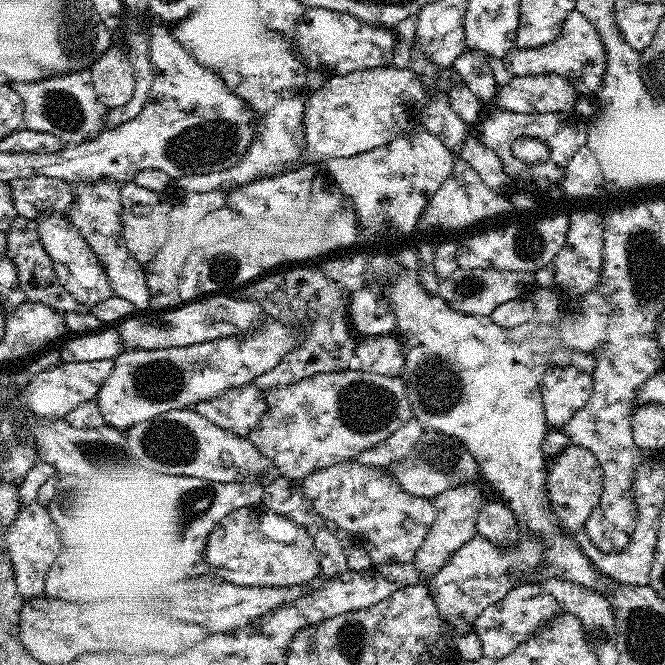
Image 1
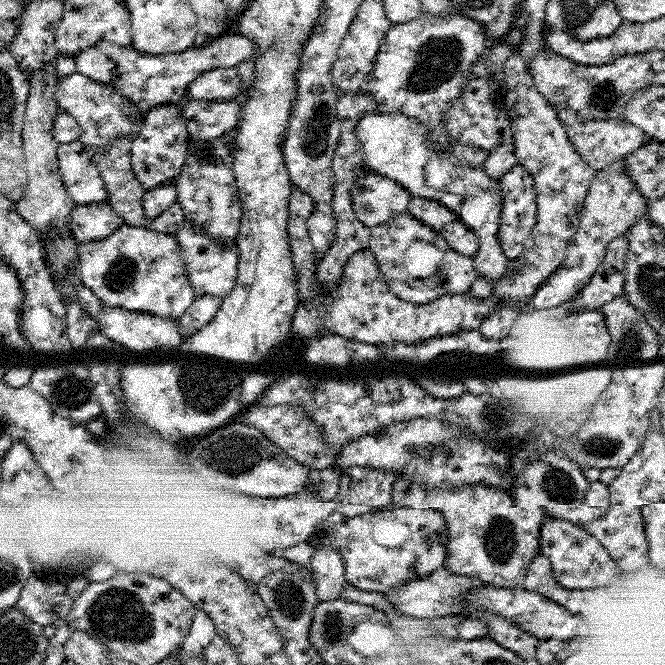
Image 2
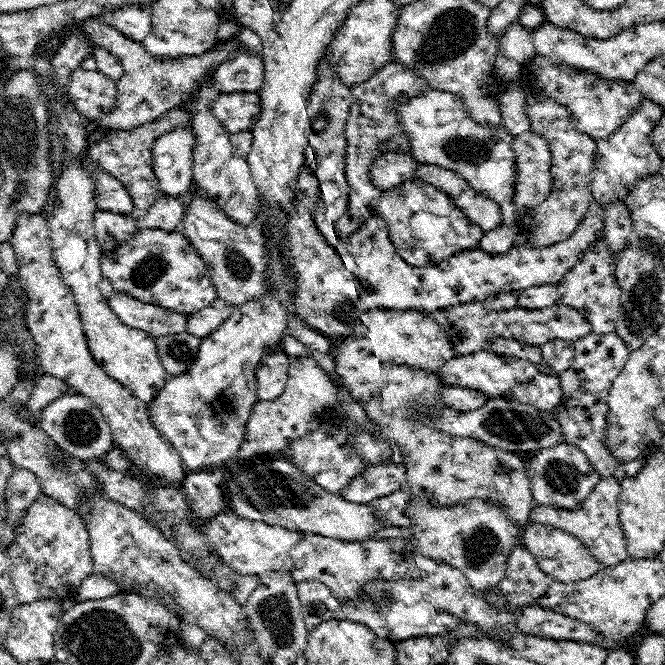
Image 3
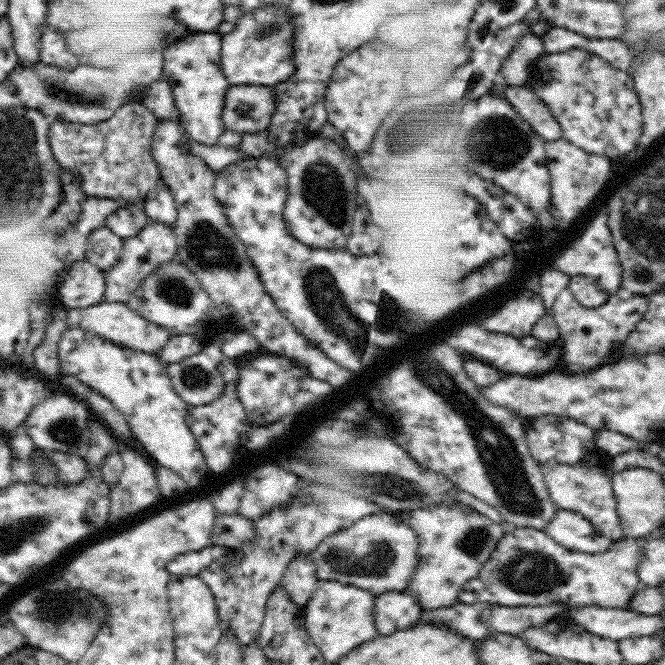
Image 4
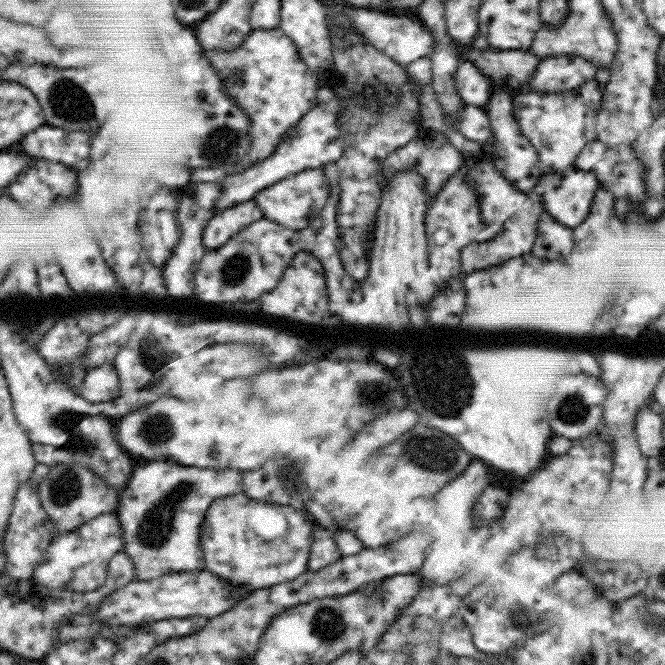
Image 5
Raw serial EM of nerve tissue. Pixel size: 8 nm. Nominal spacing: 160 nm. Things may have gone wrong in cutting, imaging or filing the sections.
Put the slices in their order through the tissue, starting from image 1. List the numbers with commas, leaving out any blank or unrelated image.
1, 5, 2, 3, 4

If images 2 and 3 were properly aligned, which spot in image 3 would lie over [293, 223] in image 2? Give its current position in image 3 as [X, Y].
[310, 223]

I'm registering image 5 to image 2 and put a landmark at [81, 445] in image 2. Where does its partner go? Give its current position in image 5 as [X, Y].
[568, 459]

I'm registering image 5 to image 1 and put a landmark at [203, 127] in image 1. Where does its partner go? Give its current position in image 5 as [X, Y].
[219, 130]

